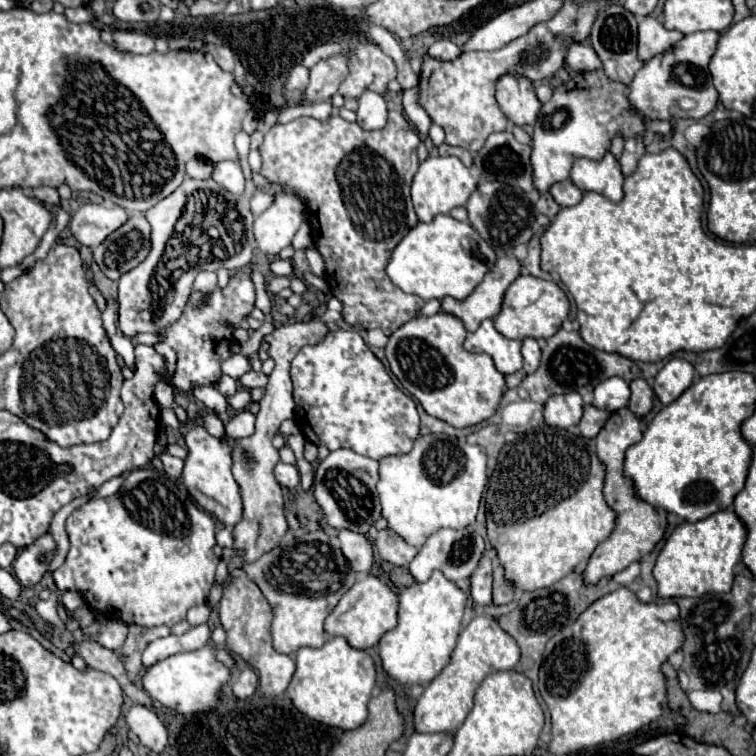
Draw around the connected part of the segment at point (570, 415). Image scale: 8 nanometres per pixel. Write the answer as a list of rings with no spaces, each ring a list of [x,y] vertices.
[[[577,392],[563,396],[551,396],[545,402],[545,422],[555,428],[569,428],[577,424],[583,416],[583,398]]]

